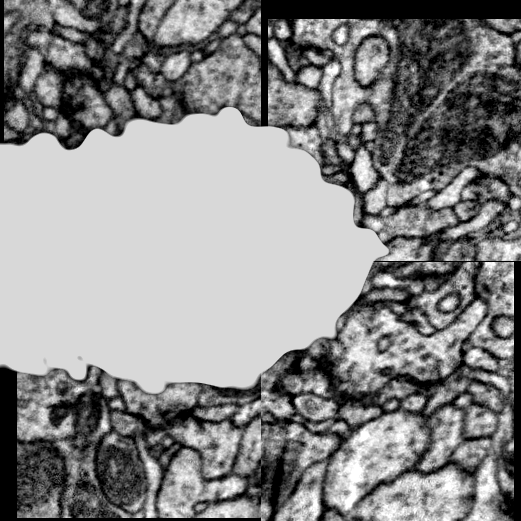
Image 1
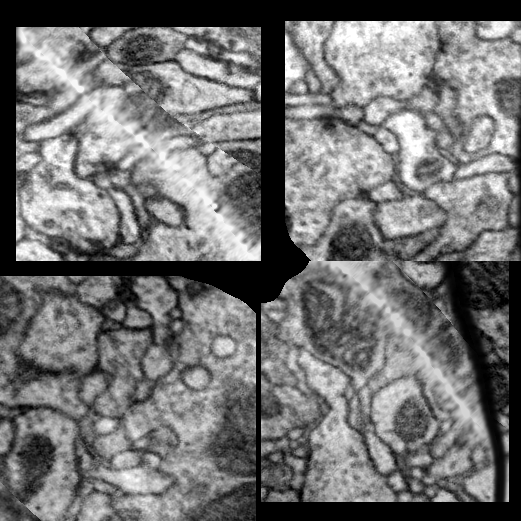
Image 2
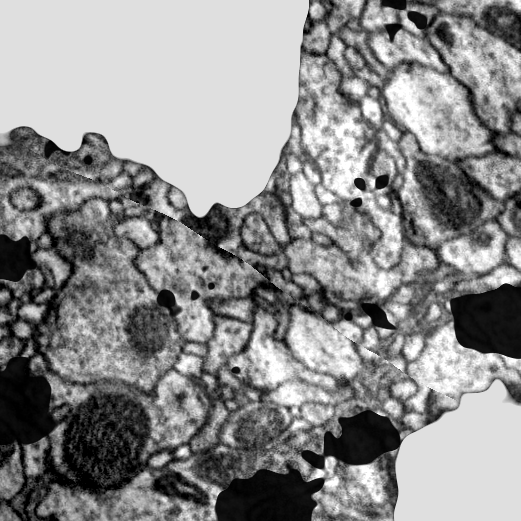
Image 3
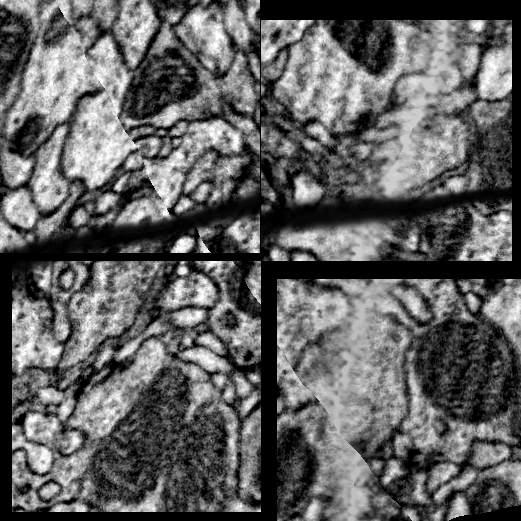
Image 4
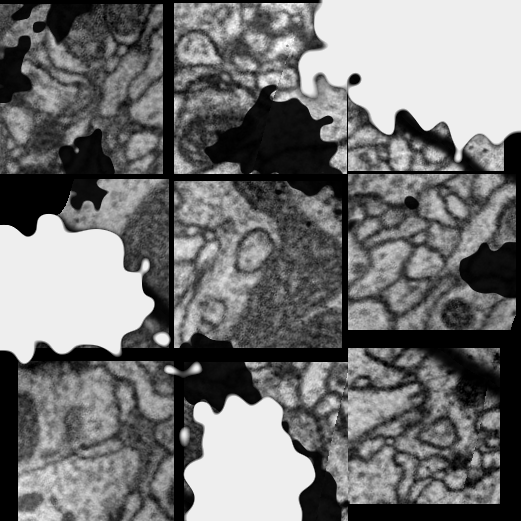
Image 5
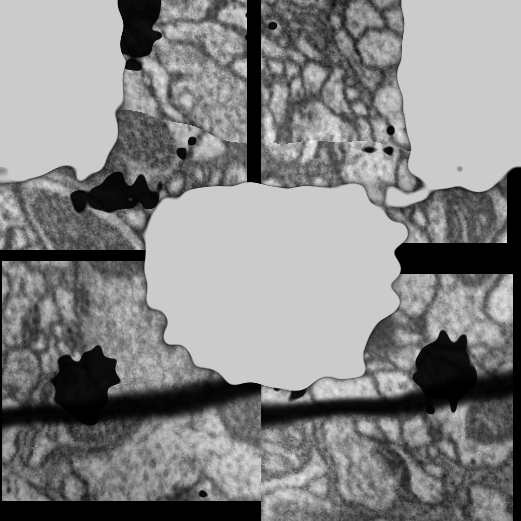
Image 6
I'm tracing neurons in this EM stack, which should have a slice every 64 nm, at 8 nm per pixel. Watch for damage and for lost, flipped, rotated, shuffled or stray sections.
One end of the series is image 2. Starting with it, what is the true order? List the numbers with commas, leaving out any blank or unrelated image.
2, 1, 5, 3, 4, 6

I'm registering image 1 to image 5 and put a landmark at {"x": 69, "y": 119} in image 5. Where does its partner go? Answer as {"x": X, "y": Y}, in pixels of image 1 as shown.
{"x": 95, "y": 74}

